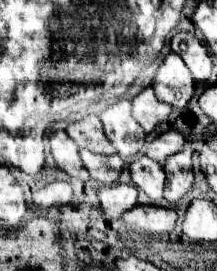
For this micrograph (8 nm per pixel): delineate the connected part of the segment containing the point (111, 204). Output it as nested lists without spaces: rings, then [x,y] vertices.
[[[115,181],[111,185],[103,185],[99,187],[97,195],[99,195],[101,209],[107,219],[121,217],[123,211],[131,209],[137,203],[137,189],[131,183]]]

